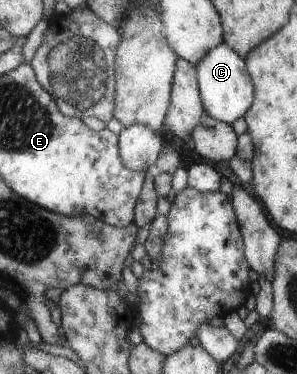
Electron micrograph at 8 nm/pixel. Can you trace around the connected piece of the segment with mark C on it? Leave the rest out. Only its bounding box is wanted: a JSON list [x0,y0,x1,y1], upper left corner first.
[196,42,254,124]

